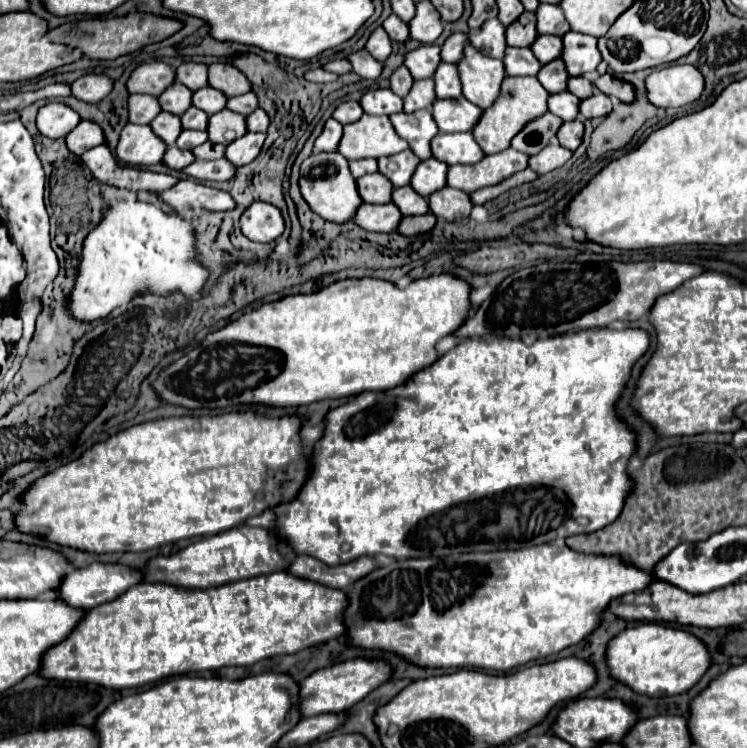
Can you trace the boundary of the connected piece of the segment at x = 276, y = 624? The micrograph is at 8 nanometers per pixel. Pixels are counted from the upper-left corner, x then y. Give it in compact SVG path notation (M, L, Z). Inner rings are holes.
M272 572L216 588L182 588L166 582L146 582L138 584L138 588L130 588L126 596L120 596L110 604L90 608L86 620L82 620L82 624L62 644L46 652L40 672L46 678L98 682L106 688L120 690L186 672L214 670L222 666L250 666L270 656L294 654L308 646L342 636L346 632L346 608L346 592L288 572Z

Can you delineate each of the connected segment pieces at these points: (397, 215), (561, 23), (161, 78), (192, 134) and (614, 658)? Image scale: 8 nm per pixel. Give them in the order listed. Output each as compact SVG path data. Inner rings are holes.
M362 204L354 218L370 232L394 232L402 220L400 208L392 204Z
M540 4L538 12L538 32L540 34L554 34L554 36L564 36L570 32L570 24L564 18L564 12L560 6L552 4Z
M154 60L148 64L140 64L128 80L130 94L152 94L160 96L172 82L176 80L174 68L162 60Z
M184 130L178 140L176 146L178 148L186 148L186 150L194 150L196 146L200 146L202 142L208 140L208 132L200 132L200 130Z
M646 622L636 628L626 628L608 644L608 666L612 676L630 686L638 694L646 696L674 696L688 692L712 664L708 646L686 630L664 626L658 622Z

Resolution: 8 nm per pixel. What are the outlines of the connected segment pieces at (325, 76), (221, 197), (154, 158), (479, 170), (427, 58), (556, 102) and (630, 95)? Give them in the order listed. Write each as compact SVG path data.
M316 68L316 70L310 70L310 72L306 72L306 74L304 74L304 78L306 78L308 82L326 84L326 82L334 82L334 80L338 80L338 74L332 74L332 72L324 70L324 68Z
M192 178L180 180L174 188L160 192L160 198L176 208L176 212L186 212L186 208L206 208L206 210L234 210L234 198L218 188L206 186Z
M126 124L116 148L116 156L126 164L152 166L162 162L166 150L168 144L150 126Z
M506 148L506 152L484 156L484 160L472 166L462 166L462 164L450 166L448 186L472 194L480 188L496 186L504 178L510 178L512 174L526 168L528 168L528 156L514 148Z
M432 44L432 46L420 46L412 52L406 54L406 66L412 72L414 80L424 80L424 78L432 78L438 64L442 62L440 56L440 46Z
M560 92L550 96L550 112L560 116L564 122L580 118L580 98L572 92Z
M604 74L604 76L600 76L596 82L594 82L594 86L600 90L600 92L604 92L604 94L608 94L608 96L614 96L614 98L618 98L618 100L622 100L622 102L634 102L636 100L636 88L632 86L632 84L628 84L628 82L624 82L624 80L620 80L620 78L616 78L614 74Z

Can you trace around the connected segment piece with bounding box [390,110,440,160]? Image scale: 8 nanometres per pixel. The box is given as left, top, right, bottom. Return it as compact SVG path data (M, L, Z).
M428 110L422 112L400 112L398 116L390 116L398 136L402 136L404 140L408 140L410 148L414 150L414 154L420 160L428 160L432 158L432 148L430 142L432 138L440 132L436 120L432 118L432 114Z

